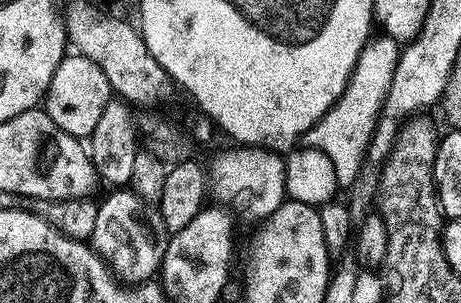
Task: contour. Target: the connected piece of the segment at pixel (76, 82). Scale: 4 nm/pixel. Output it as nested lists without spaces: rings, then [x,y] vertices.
[[[67,54],[63,56],[60,66],[56,66],[56,74],[52,74],[52,82],[44,97],[44,111],[68,135],[88,138],[92,130],[96,130],[96,122],[100,122],[100,114],[104,114],[104,106],[108,106],[111,98],[108,78],[100,66],[88,57]]]

